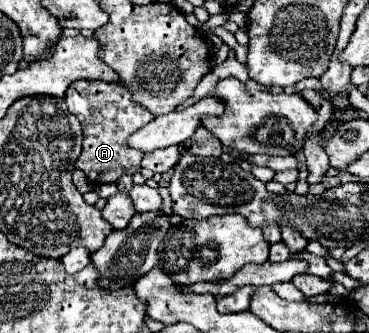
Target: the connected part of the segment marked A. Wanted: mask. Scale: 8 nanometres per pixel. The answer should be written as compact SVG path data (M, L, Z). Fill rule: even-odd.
M73 82L67 88L67 106L83 126L83 150L75 162L75 168L85 172L91 184L115 182L121 174L135 174L141 170L139 164L143 154L139 154L139 150L131 150L125 140L155 116L137 104L123 84Z

